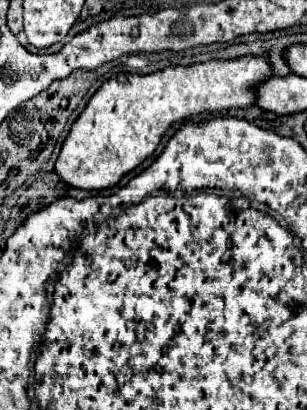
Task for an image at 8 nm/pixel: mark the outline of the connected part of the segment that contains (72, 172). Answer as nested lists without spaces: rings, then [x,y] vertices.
[[[257,55],[229,61],[217,59],[189,67],[167,67],[149,75],[113,75],[97,89],[85,111],[73,123],[63,141],[55,171],[71,187],[87,191],[113,187],[123,175],[153,155],[169,127],[203,113],[253,107],[257,103],[257,87],[271,77],[271,63]]]

